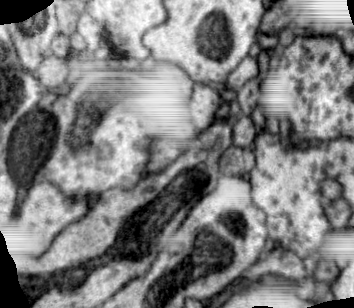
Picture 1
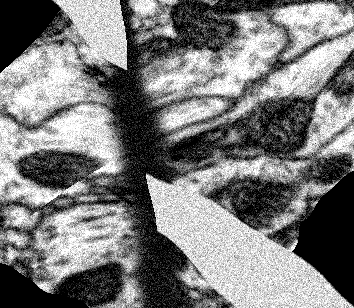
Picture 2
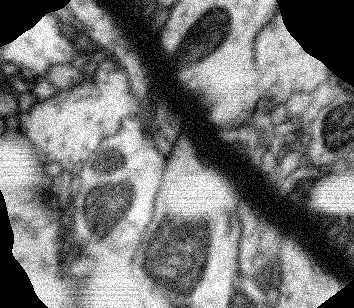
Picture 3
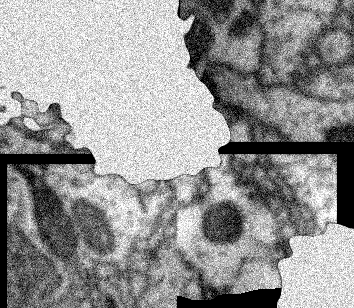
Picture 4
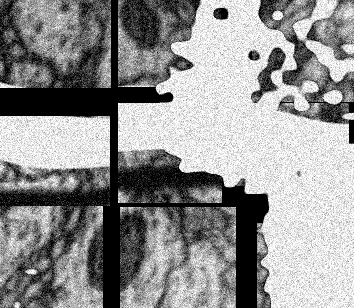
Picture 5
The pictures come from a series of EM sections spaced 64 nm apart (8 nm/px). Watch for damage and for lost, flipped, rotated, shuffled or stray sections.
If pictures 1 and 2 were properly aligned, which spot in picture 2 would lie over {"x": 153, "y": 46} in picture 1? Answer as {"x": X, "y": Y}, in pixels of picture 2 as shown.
{"x": 84, "y": 113}

